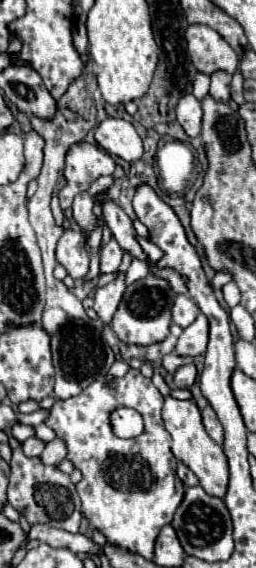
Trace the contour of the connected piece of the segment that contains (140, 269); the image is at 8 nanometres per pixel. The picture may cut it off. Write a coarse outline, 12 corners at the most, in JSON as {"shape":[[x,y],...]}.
{"shape":[[133,259],[125,283],[131,285],[149,273],[143,261]]}

